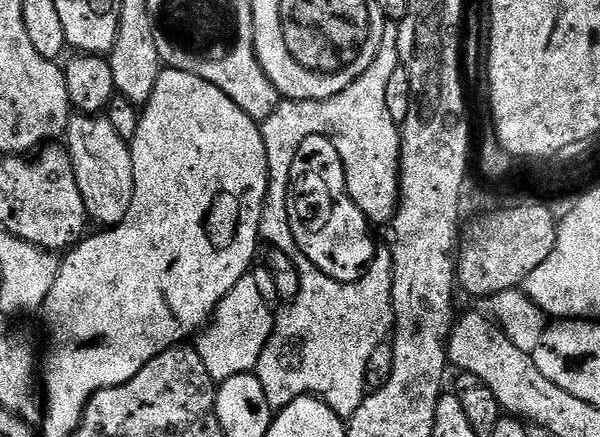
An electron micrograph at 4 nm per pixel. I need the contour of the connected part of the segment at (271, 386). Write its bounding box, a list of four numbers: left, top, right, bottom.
[255,21,400,420]

